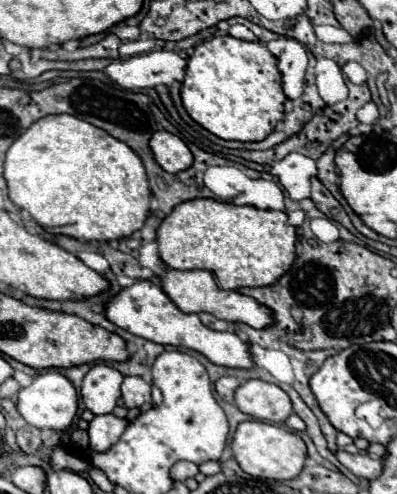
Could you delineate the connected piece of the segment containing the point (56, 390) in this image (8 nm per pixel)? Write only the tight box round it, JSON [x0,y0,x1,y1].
[18,371,78,431]

